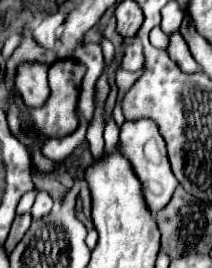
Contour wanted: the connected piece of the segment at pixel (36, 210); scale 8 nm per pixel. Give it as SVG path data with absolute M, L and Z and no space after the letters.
M39 191L39 193L37 193L37 199L35 199L33 207L31 207L33 219L39 219L39 217L47 215L47 213L51 211L51 207L53 207L53 199L49 197L49 193L47 193L47 191Z

